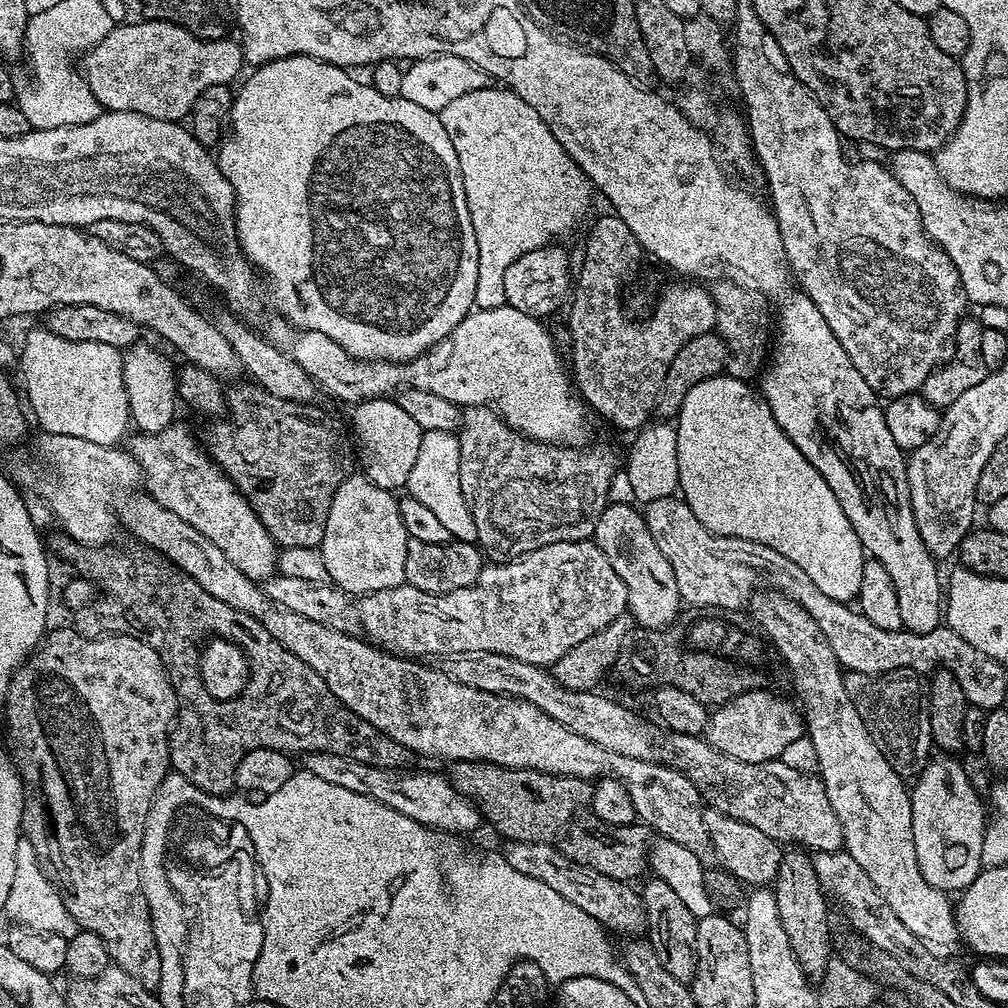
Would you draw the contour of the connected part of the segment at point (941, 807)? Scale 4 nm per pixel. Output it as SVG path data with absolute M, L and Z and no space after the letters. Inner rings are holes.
M936 754L928 761L928 765L915 777L910 793L913 810L914 850L918 854L918 866L922 870L922 878L930 882L938 890L949 894L963 893L964 889L974 882L974 878L982 871L982 842L986 827L986 804L980 801L968 772L956 761L952 754Z

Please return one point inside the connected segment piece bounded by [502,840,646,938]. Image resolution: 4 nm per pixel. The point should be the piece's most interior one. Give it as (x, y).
(614, 903)

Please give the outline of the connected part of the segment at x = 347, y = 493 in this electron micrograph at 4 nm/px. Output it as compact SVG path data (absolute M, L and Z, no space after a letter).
M363 474L349 476L330 502L326 534L318 555L324 559L327 579L341 592L359 598L374 590L390 590L406 580L406 548L409 536L399 517L397 497L380 489Z

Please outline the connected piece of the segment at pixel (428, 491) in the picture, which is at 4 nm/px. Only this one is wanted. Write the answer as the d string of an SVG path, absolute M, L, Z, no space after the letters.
M446 431L424 432L420 450L409 474L406 488L409 495L412 495L436 514L455 541L475 543L477 541L477 527L474 525L474 518L470 514L462 494L461 478L458 475L459 461L460 441L455 433Z

